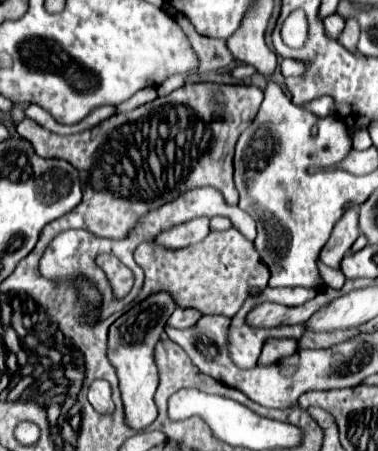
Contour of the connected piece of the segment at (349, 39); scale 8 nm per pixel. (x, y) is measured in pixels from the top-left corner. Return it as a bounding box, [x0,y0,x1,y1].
[339,19,359,53]

